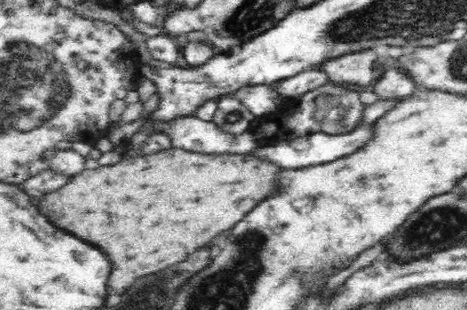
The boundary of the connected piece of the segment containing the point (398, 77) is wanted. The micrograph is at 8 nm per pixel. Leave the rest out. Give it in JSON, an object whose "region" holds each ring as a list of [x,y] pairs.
{"region":[[[394,67],[381,68],[380,78],[373,81],[374,94],[378,94],[380,100],[398,100],[414,94],[419,90],[414,81],[408,75]]]}

